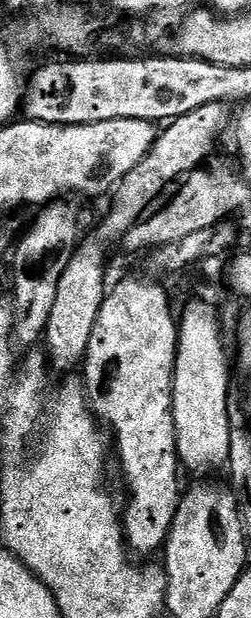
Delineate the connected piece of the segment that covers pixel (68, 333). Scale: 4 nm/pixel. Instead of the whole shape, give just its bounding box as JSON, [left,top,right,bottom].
[44,101,232,372]

